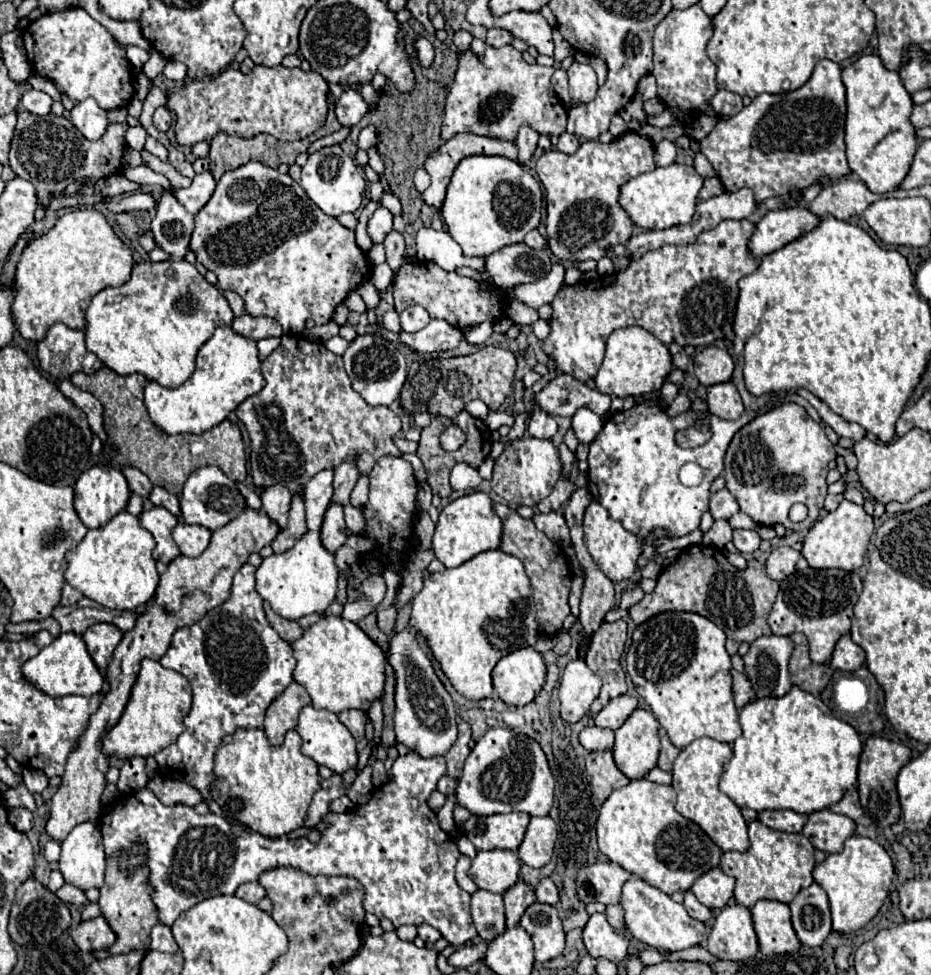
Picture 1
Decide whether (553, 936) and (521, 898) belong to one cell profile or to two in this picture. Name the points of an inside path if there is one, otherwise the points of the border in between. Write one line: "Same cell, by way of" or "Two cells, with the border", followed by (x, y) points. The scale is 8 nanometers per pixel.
Two cells, with the border (518, 925), (525, 910), (536, 901)

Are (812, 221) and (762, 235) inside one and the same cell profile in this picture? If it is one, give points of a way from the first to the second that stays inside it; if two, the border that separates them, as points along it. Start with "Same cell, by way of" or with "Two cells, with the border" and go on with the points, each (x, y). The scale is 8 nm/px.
Same cell, by way of (766, 238)

